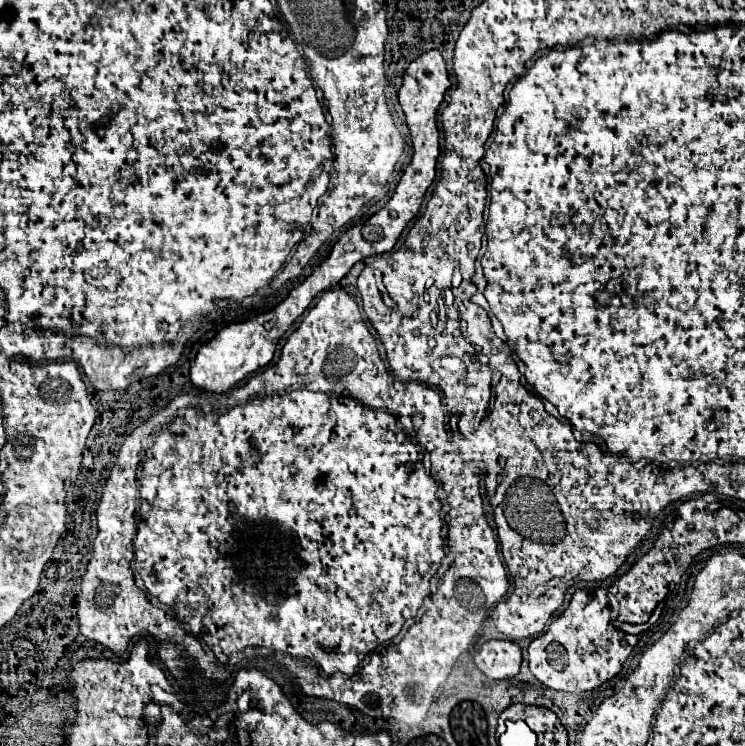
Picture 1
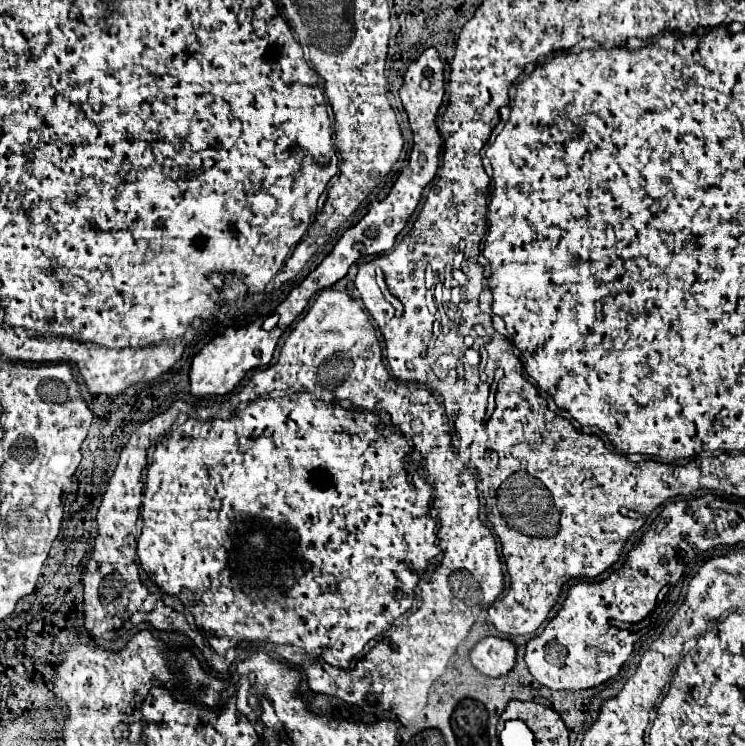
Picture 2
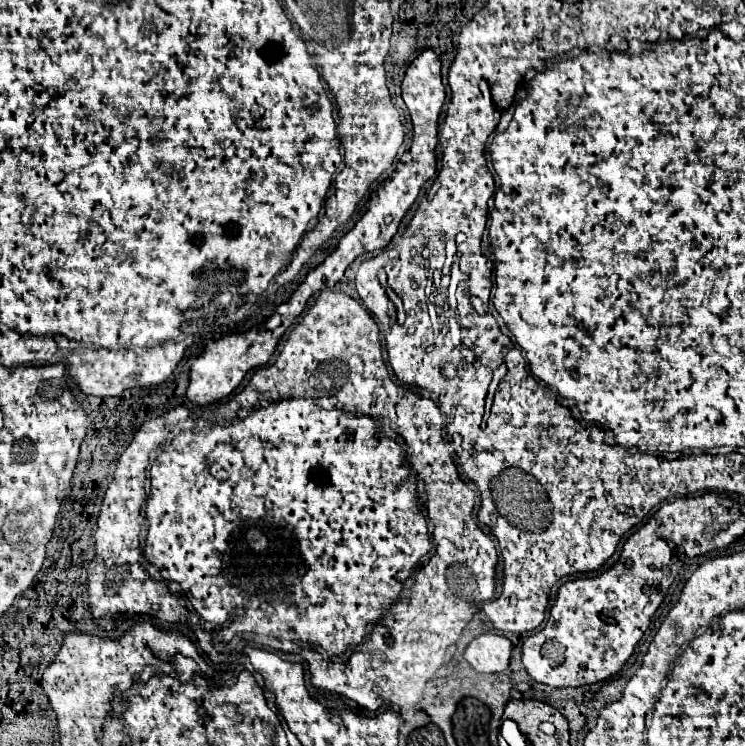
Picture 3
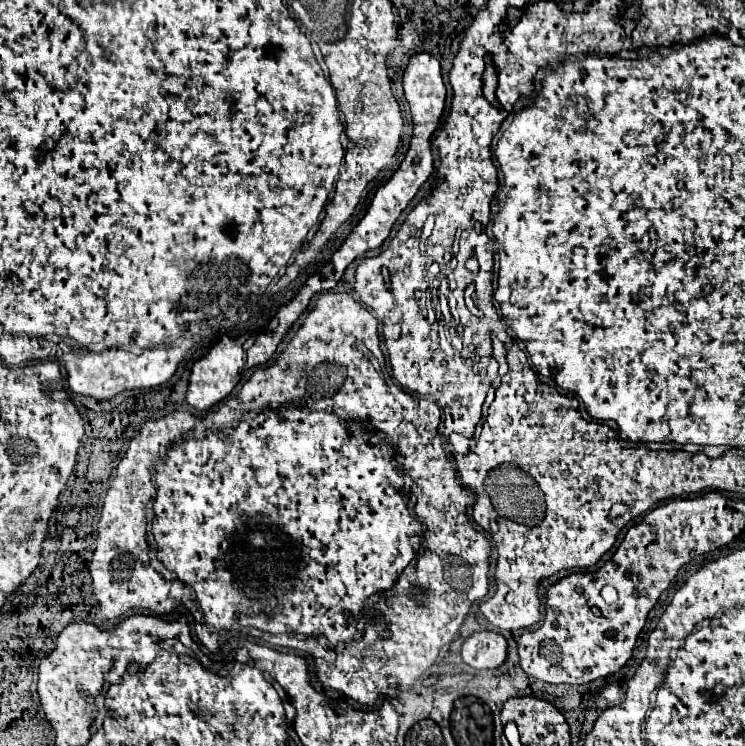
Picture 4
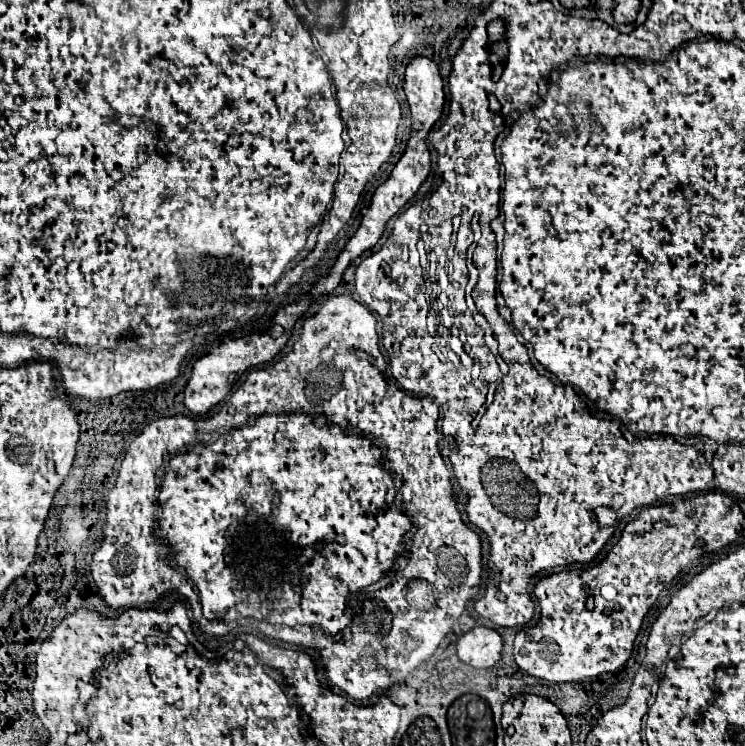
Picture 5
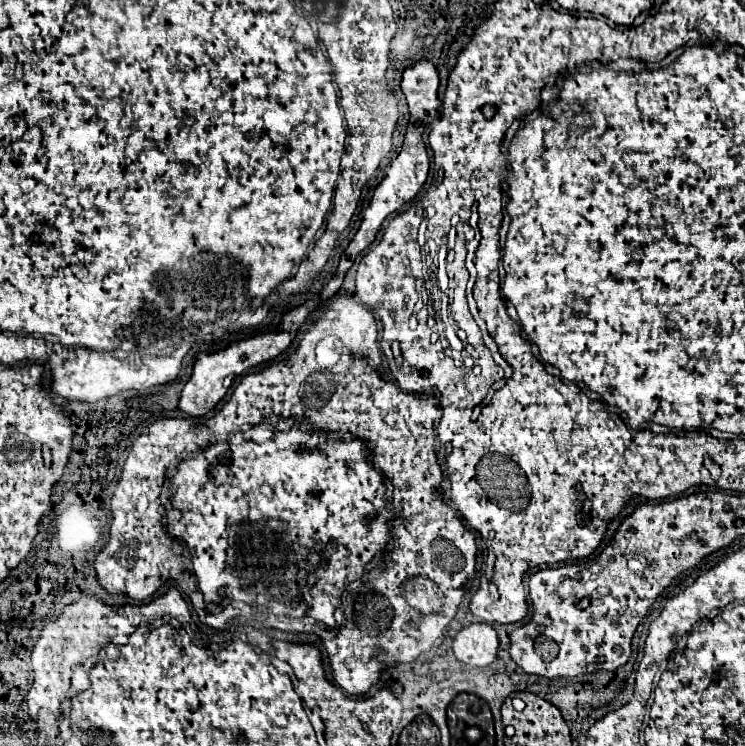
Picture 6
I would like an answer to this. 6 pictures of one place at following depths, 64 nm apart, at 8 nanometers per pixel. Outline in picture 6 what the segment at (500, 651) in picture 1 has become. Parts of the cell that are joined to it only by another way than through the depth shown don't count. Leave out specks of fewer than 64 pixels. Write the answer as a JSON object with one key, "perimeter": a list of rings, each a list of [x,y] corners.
{"perimeter":[[[476,622],[462,628],[452,642],[454,656],[470,666],[488,666],[496,658],[498,636],[486,622]]]}

